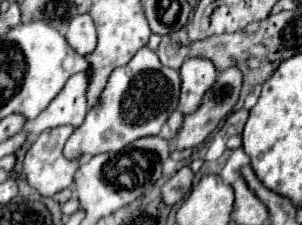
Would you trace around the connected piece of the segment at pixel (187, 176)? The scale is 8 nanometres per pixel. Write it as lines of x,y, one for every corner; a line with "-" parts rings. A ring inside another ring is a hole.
184,166
180,168
164,186
162,186
162,200
166,204
176,204
178,200
182,200
188,192
190,192
190,186
192,186
192,180
194,180
194,172

